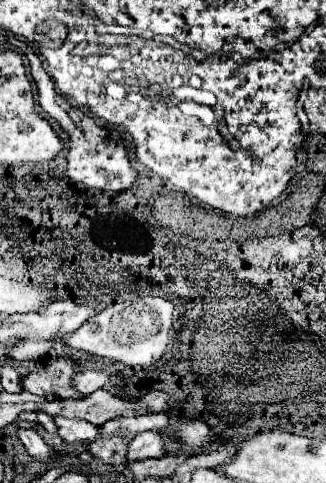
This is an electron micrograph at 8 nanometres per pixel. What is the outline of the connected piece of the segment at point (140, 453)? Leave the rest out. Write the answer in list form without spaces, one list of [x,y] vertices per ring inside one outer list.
[[[156,430],[140,432],[132,438],[128,446],[128,460],[144,460],[144,458],[162,458],[166,454],[164,434]]]

